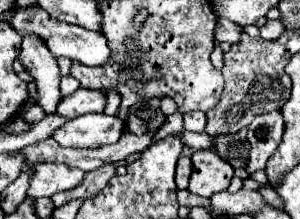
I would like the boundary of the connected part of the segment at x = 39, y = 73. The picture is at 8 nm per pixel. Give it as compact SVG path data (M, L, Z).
M23 36L19 60L37 84L37 106L41 106L45 114L55 114L57 104L63 98L59 92L61 74L55 56L51 56L51 52L43 48L43 40Z

